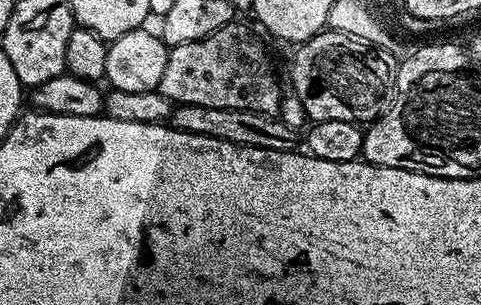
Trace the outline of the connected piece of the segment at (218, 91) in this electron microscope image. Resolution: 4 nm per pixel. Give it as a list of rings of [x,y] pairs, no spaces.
[[[240,21],[228,23],[205,39],[171,48],[158,90],[173,105],[185,103],[206,105],[210,109],[246,109],[273,117],[279,116],[282,100],[280,83],[263,41]]]

